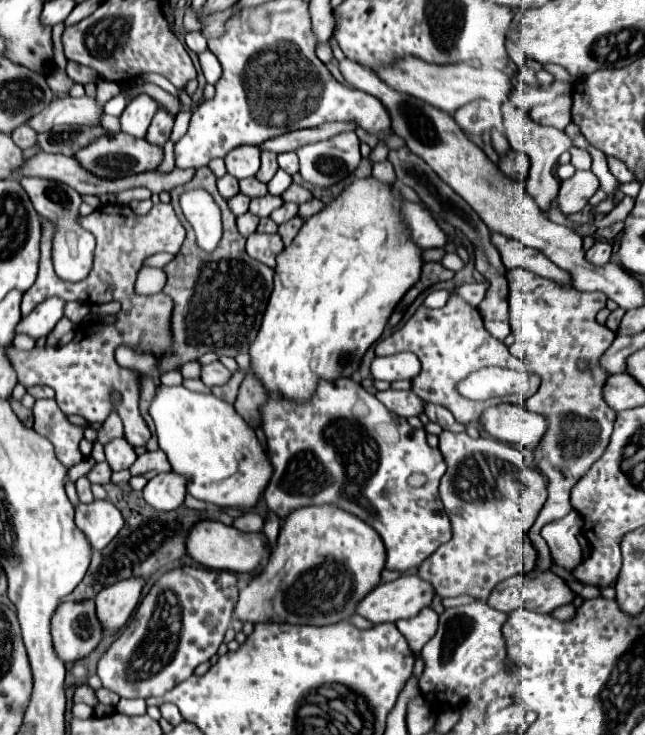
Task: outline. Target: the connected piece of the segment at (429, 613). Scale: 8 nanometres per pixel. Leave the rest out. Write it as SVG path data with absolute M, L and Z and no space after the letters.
M424 607L416 617L410 617L410 619L400 619L396 623L396 627L400 629L400 633L408 639L408 645L410 649L422 649L422 645L426 641L430 641L430 637L434 635L434 629L438 627L438 615L430 609L430 607Z

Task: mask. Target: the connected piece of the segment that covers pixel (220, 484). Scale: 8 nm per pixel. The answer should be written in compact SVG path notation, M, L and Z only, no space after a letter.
M160 385L148 413L154 419L160 449L166 453L172 471L186 477L188 493L218 507L250 509L270 481L272 465L256 439L256 433L238 417L234 405L212 393L188 391L184 385Z

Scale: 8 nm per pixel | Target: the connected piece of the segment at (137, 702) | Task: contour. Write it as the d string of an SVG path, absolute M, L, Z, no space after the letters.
M120 699L120 703L116 705L116 711L124 715L144 715L146 703L144 699Z

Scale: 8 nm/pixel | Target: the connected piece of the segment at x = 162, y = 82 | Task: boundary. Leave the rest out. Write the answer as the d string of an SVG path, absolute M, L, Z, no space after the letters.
M152 73L152 74L146 74L142 76L143 80L145 82L150 82L153 84L158 85L159 87L161 87L162 89L164 89L165 91L169 92L170 94L178 97L179 96L179 90L174 87L170 81L168 81L166 78L164 78L161 75Z

